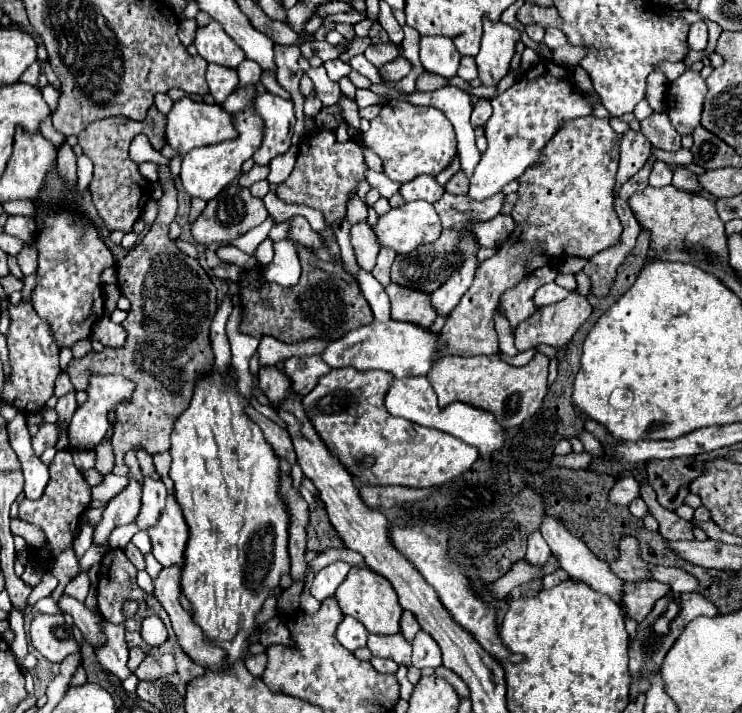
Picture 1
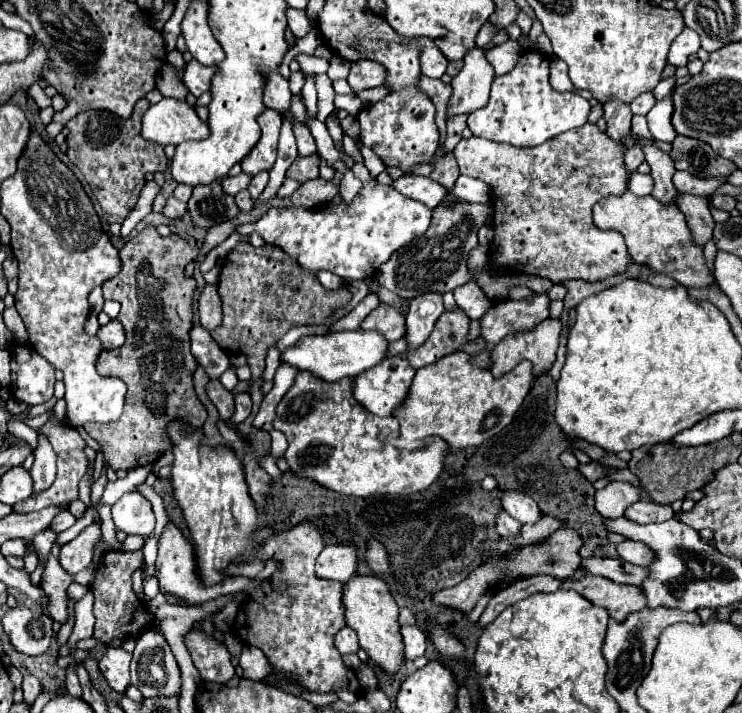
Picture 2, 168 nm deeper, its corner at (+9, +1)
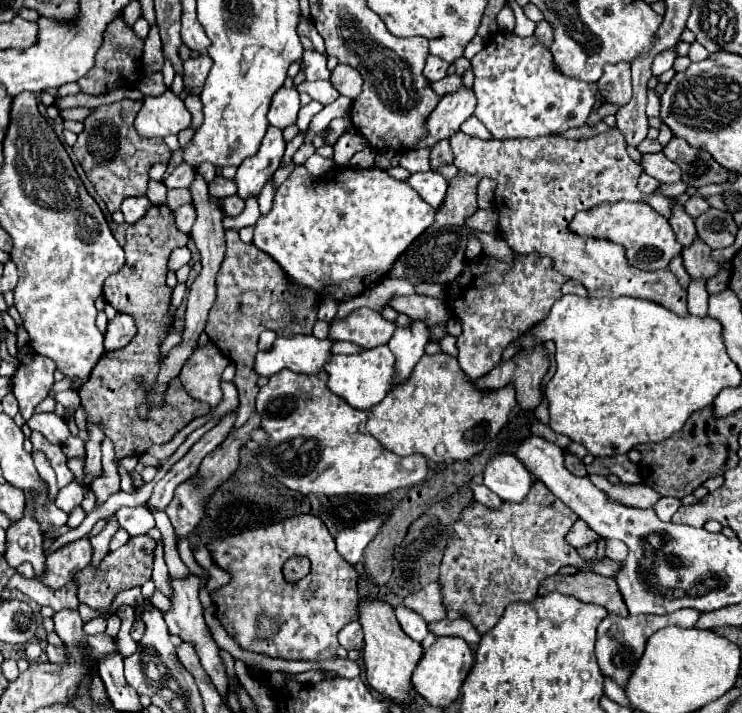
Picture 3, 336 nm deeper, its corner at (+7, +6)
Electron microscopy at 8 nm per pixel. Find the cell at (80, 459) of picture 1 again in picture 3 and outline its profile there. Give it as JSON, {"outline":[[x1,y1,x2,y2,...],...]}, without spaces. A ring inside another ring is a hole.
{"outline":[[46,412,46,414,34,414,28,420,28,426,40,434,44,434,50,442,54,444,62,444,68,440,68,436,72,436,68,422,62,416,56,416,54,412]]}

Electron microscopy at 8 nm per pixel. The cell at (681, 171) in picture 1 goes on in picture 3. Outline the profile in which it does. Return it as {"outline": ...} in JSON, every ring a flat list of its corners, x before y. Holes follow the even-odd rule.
{"outline":[[696,236,696,242,692,242,692,246,684,248,682,258,692,278,700,278,700,276,712,278,720,270,720,264,710,258,710,246,704,246,704,242,700,242,700,236]]}

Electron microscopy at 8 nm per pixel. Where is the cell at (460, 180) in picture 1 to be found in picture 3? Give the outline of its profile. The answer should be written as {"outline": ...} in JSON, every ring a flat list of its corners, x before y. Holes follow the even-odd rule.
{"outline":[[444,140,444,142,438,142,434,148,432,148,432,154,430,154,430,166,436,170,440,166,448,166,452,164,452,148,450,148,450,142]]}

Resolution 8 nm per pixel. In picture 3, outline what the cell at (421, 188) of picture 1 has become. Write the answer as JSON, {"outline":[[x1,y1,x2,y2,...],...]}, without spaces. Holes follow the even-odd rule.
{"outline":[[434,170,422,172,422,174,410,174,410,178,406,180,414,190,418,190,418,194,434,208,438,208,446,196,446,178]]}

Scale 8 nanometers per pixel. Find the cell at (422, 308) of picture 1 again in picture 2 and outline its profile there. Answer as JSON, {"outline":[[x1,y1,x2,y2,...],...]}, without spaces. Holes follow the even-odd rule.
{"outline":[[380,305,378,309,374,309,362,323,360,323,360,329,368,331,378,331,386,337,386,341,396,341,400,337,404,337,404,331,406,331,406,319,400,311,396,311,394,307,390,305]]}

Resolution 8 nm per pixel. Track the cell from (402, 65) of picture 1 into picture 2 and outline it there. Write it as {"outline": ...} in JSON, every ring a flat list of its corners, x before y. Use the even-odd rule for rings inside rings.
{"outline":[[354,61,350,75,348,75,348,85,352,87,354,93,360,93,362,89,372,89,382,85,386,79,386,69,382,69,380,63,370,63,370,61]]}

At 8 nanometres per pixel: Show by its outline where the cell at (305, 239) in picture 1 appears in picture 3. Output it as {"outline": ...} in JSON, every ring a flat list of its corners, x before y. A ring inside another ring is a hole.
{"outline":[[302,166,276,190,272,210,256,222,254,246,270,254,298,286,308,286,318,294,330,294,338,302,362,294,372,282,386,276,392,262,434,222,436,210,424,202,414,188,388,176,380,168,334,168,324,176,310,176]]}

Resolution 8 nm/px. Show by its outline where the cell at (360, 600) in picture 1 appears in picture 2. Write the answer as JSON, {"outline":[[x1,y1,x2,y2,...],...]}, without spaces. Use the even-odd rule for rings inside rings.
{"outline":[[354,575,354,579,346,583,344,605,346,605,346,625,358,633,360,647,384,673,388,675,398,673,406,657,404,657,400,625,398,625,398,605,390,595,386,583,380,577]]}

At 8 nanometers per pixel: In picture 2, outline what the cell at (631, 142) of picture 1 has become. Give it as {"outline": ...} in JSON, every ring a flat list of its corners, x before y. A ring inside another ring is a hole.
{"outline":[[608,99,606,103,602,103,602,109,604,119,608,123,606,135,620,143,622,135,630,135,630,119,632,119,630,105,622,103,620,99]]}

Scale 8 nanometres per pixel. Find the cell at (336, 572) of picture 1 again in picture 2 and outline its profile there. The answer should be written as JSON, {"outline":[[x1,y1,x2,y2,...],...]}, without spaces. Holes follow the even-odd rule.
{"outline":[[352,543,328,545,316,561,318,575,336,581,348,581,358,569,358,549]]}

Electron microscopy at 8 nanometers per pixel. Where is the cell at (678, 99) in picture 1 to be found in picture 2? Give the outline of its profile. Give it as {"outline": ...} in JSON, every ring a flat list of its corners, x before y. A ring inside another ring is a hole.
{"outline":[[670,97,658,101,646,115,648,119,648,129,650,133,654,135,654,139,658,141,666,141,666,143,672,143,674,137,676,137,676,131,674,127,670,127]]}

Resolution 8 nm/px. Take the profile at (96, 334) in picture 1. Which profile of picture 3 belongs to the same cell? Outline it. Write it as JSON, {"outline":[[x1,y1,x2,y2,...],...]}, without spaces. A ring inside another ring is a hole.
{"outline":[[116,314,108,322,106,338,104,338,104,348,110,350,120,350,124,348,136,334,136,324,128,314]]}

